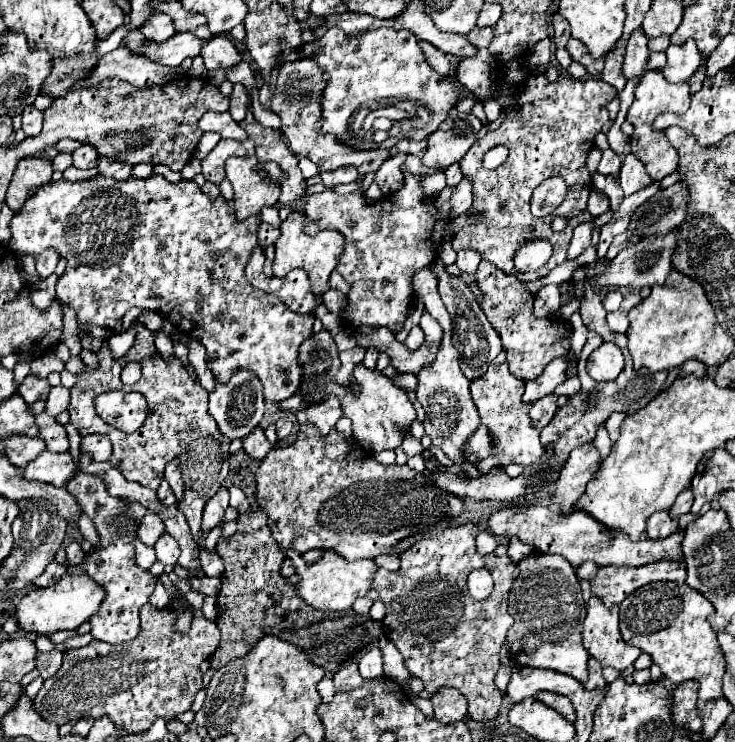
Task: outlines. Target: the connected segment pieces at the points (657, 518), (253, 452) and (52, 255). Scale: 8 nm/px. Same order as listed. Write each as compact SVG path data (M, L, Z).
M667 511L653 513L653 515L647 519L647 533L649 533L649 537L653 537L653 539L669 537L669 535L675 533L675 531L677 531L677 521L671 519Z
M255 427L253 435L249 435L249 439L243 439L243 449L253 461L263 461L267 457L267 453L271 451L271 447L273 445L267 441L261 427Z
M47 249L41 255L37 255L37 273L39 273L39 277L47 279L51 273L55 273L57 261L59 261L59 253L53 251L53 249Z

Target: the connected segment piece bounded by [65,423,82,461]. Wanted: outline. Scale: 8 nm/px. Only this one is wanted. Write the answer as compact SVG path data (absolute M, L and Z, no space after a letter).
M68 423L66 426L66 431L68 434L69 439L69 452L71 453L72 457L75 457L77 461L79 461L79 455L80 455L80 441L81 441L81 435L78 432L77 428L74 427L72 424Z

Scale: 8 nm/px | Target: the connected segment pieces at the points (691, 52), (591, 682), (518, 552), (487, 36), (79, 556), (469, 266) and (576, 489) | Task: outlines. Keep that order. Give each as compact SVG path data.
M693 39L683 45L671 45L667 49L667 65L661 71L669 83L689 81L689 77L699 69L703 55L697 51Z
M591 659L589 661L589 679L587 679L587 683L585 683L585 689L589 689L589 691L593 691L593 689L605 689L607 687L607 681L603 679L603 675L601 675L601 665L597 663L597 659Z
M511 537L509 540L509 545L507 545L507 557L519 565L521 559L529 557L529 555L535 555L537 549L533 545L527 545L527 543L522 543L517 537Z
M475 27L475 31L471 31L469 35L469 41L475 45L475 47L489 47L491 39L493 39L493 27Z
M73 541L73 543L67 545L67 561L69 561L69 565L81 565L83 557L85 557L85 553L83 553L79 543Z
M463 249L457 253L457 261L455 265L463 271L463 273L475 273L477 271L477 265L481 261L481 255L473 249Z
M583 443L571 451L567 465L557 479L557 491L553 495L553 503L559 505L565 515L567 511L573 511L573 503L579 495L585 493L587 483L595 479L601 463L603 459L595 443Z

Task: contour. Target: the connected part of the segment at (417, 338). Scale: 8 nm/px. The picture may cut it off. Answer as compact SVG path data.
M415 325L415 327L409 331L409 335L407 335L407 339L405 339L405 345L407 345L407 349L417 349L423 341L425 341L425 335L423 335L421 327Z

